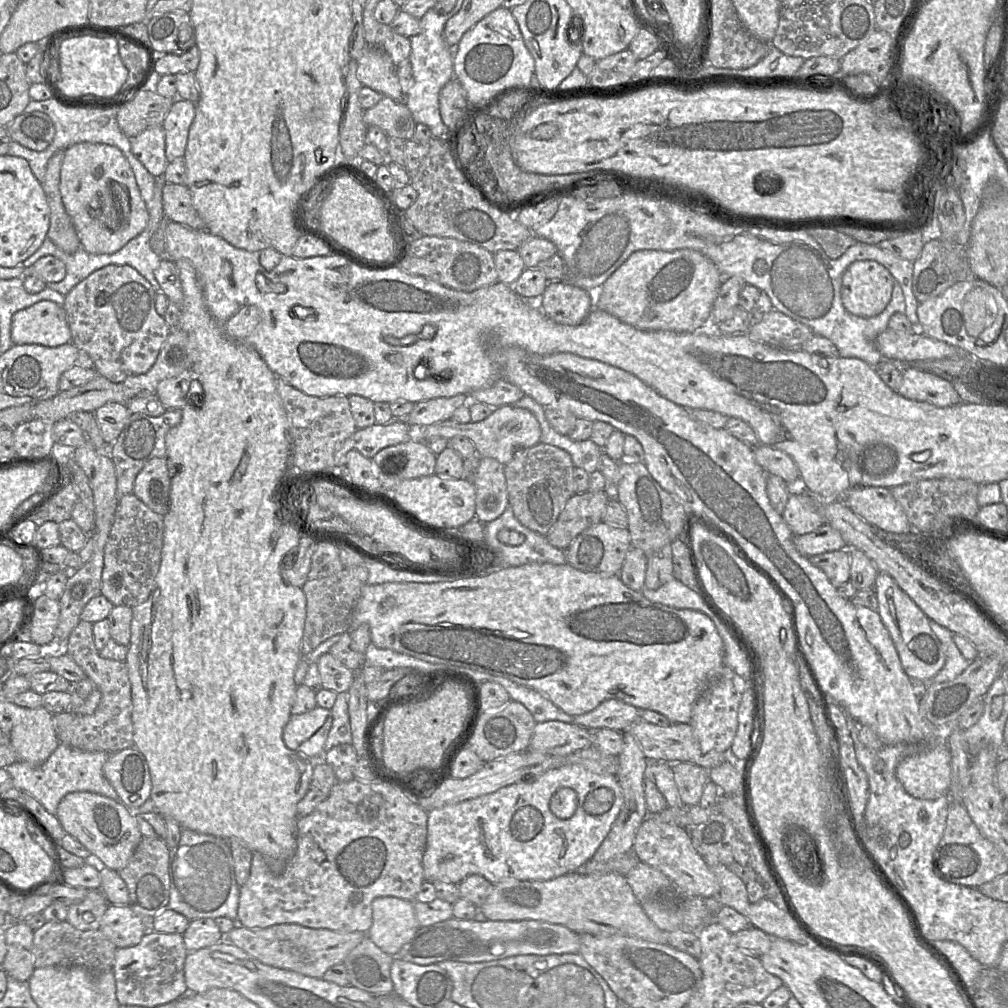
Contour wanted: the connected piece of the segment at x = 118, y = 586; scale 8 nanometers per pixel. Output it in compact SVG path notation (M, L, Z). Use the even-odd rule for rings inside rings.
M133 493L118 500L114 521L104 548L101 595L114 606L135 607L153 590L161 562L163 516L152 511Z

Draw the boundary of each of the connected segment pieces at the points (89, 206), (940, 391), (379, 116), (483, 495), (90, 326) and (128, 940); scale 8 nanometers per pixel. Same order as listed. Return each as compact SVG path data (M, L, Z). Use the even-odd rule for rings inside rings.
M81 142L65 149L60 193L80 243L90 254L113 254L148 226L148 210L134 173L122 151L115 146Z
M905 366L902 383L897 390L901 396L919 402L927 402L939 408L962 403L949 378L935 373Z
M383 97L374 107L365 110L364 122L381 128L388 137L412 140L416 123L404 101Z
M480 457L476 477L475 519L488 523L497 519L508 507L504 465L494 458Z
M114 264L94 271L65 295L63 308L72 334L71 342L90 356L98 375L122 383L127 377L143 374L153 366L171 331L163 316L156 312L155 300L155 290L137 270Z
M109 905L102 917L99 930L117 948L137 945L147 931L144 919L129 905Z

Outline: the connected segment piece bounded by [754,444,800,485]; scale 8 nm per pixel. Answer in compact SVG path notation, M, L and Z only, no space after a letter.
M758 444L754 447L756 462L766 474L781 477L788 485L800 483L800 474L793 459L776 448Z

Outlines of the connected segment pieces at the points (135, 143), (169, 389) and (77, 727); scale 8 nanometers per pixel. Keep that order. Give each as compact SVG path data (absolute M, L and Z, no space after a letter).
M162 126L150 127L130 140L134 156L156 179L162 179L168 164Z
M192 370L162 380L155 394L166 409L181 410L186 404L194 405L195 399L202 399L203 388Z
M82 621L70 633L62 646L68 655L91 679L94 689L101 693L101 701L91 715L81 715L70 711L53 715L53 725L59 743L86 752L115 753L134 746L131 683L124 661L102 658L93 640L93 623Z

